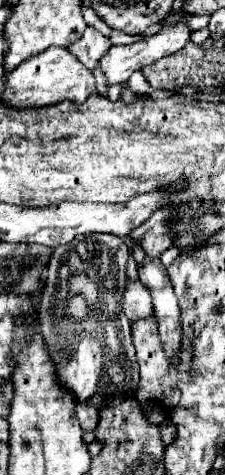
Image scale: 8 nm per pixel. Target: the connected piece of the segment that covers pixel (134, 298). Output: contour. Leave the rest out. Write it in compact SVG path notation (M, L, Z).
M127 278L125 284L125 294L123 294L123 314L129 318L129 322L141 320L151 316L153 304L151 304L151 294L139 280Z

